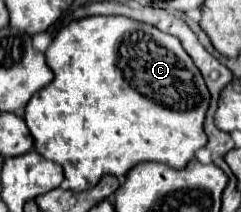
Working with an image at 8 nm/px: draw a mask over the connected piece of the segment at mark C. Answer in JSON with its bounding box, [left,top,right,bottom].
[24,16,210,192]

